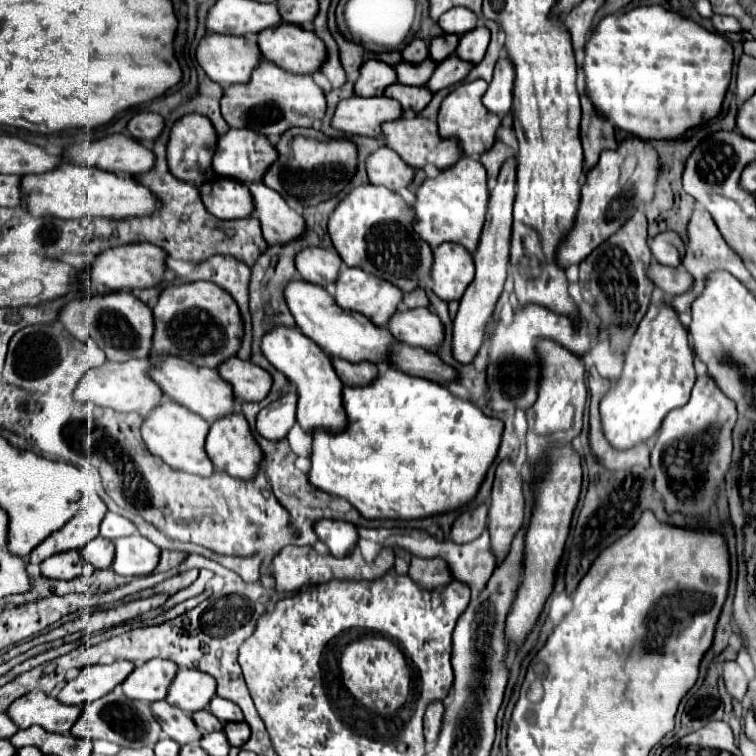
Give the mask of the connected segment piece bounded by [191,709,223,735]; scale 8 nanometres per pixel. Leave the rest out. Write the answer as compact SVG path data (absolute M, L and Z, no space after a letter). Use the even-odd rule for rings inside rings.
M201 709L201 711L193 713L191 717L193 717L195 725L199 727L199 731L201 731L203 735L205 735L205 733L211 733L211 731L221 731L221 729L223 729L223 723L221 723L215 715L211 715L207 709Z

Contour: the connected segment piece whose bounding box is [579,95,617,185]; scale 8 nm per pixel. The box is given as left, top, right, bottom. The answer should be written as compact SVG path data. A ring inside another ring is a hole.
M581 95L581 109L583 109L581 143L583 143L583 151L585 151L585 165L583 165L583 175L579 179L583 185L587 171L597 163L601 151L617 149L617 141L615 141L613 125L595 113L591 101L585 95Z

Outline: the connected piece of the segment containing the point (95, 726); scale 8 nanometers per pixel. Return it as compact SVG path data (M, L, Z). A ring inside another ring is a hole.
M115 687L109 695L87 703L83 707L81 717L77 719L77 723L71 727L71 733L75 737L85 737L85 739L107 739L111 743L117 743L119 747L145 747L145 745L155 745L161 737L161 727L159 723L153 719L151 711L149 711L149 703L145 701L131 701L125 699L121 687Z

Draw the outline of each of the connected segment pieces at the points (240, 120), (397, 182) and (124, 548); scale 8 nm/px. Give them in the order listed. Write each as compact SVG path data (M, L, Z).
M261 61L247 83L229 85L223 91L221 113L229 127L251 127L265 137L279 137L291 127L315 127L325 115L325 95L311 75L287 73L269 61Z
M379 147L365 161L365 171L371 185L383 185L391 191L407 187L413 179L413 169L389 147Z
M129 535L115 541L113 571L123 577L149 575L159 563L159 547L143 535Z

